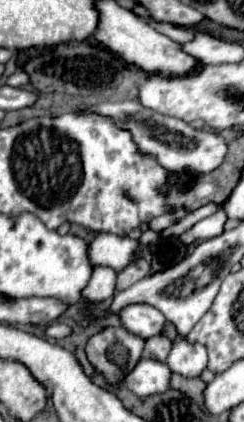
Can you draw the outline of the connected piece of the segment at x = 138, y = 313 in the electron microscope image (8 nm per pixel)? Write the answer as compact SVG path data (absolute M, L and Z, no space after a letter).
M132 304L130 308L124 308L120 314L122 326L130 330L132 334L148 340L152 336L164 334L166 318L162 312L158 312L154 306L148 304Z

